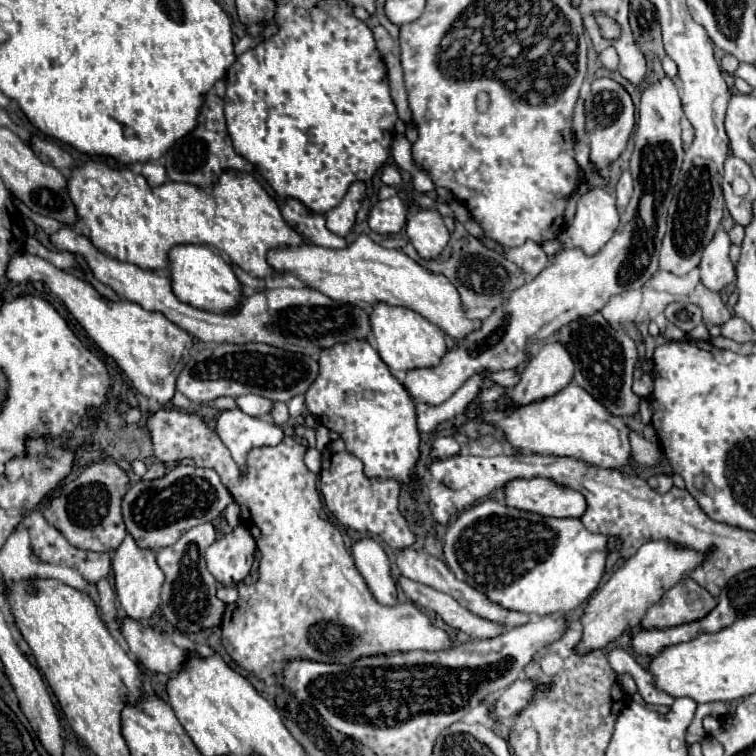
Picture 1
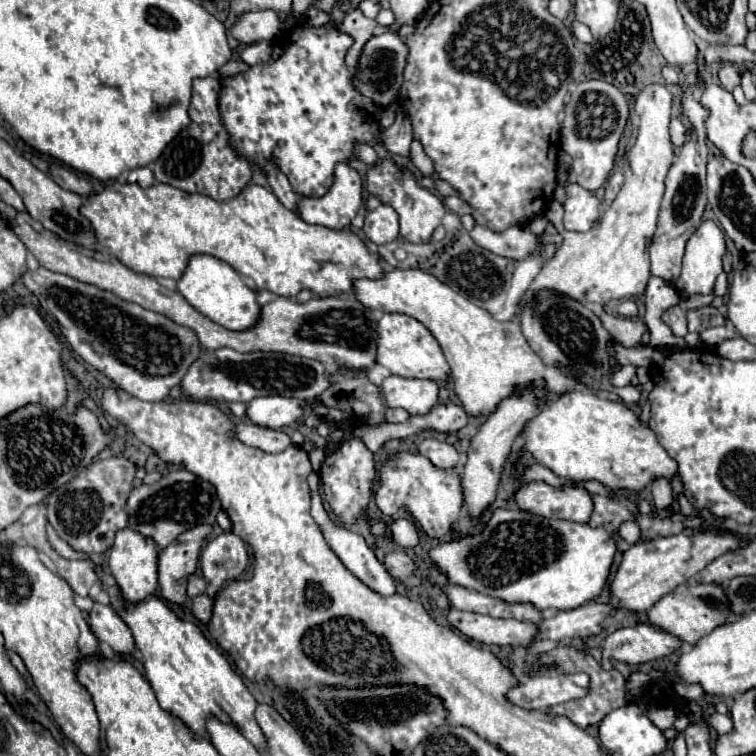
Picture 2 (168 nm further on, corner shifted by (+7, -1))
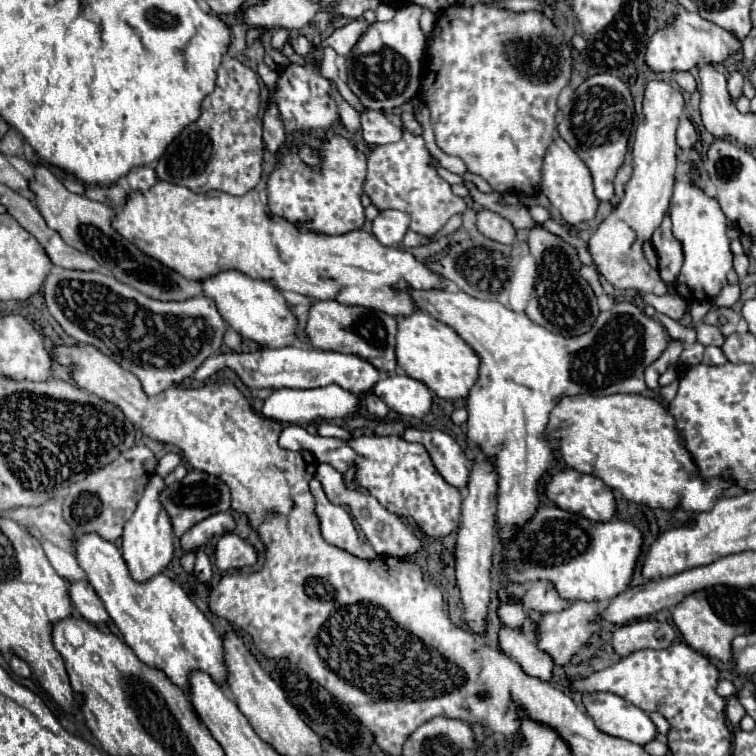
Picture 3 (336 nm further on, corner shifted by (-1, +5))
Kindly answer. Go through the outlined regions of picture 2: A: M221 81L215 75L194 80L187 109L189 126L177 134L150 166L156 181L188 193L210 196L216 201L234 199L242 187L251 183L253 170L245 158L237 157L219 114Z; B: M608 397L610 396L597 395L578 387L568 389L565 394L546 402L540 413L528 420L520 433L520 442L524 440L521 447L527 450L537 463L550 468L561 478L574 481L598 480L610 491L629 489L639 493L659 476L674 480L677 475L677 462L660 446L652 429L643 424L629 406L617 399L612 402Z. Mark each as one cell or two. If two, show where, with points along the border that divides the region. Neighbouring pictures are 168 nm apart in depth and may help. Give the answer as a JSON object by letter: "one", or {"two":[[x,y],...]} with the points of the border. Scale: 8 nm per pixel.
{"A":"one","B":"one"}

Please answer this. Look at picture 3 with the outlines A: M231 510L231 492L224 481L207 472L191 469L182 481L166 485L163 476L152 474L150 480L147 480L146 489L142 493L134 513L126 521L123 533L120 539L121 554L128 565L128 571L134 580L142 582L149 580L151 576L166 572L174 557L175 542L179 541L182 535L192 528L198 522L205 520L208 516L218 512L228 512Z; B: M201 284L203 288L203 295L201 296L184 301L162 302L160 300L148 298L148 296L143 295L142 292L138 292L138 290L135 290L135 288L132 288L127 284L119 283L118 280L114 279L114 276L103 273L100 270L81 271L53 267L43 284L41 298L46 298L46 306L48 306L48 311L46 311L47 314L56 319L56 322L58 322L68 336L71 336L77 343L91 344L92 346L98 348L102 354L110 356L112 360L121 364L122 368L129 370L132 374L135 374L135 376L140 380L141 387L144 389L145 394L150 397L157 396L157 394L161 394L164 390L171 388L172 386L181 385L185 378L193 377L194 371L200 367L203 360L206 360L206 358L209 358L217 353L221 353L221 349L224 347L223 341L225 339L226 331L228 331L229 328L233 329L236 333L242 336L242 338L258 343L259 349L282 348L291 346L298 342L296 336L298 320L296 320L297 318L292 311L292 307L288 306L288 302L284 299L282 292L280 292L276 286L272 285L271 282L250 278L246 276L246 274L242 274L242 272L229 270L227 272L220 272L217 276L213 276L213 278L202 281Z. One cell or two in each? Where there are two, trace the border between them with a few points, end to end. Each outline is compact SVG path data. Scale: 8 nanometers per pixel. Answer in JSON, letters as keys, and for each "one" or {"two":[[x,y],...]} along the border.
{"A":{"two":[[167,485],[159,494],[159,502],[169,516],[172,532],[177,540]]},"B":{"two":[[203,295],[207,295],[213,301],[220,315],[230,327]]}}

